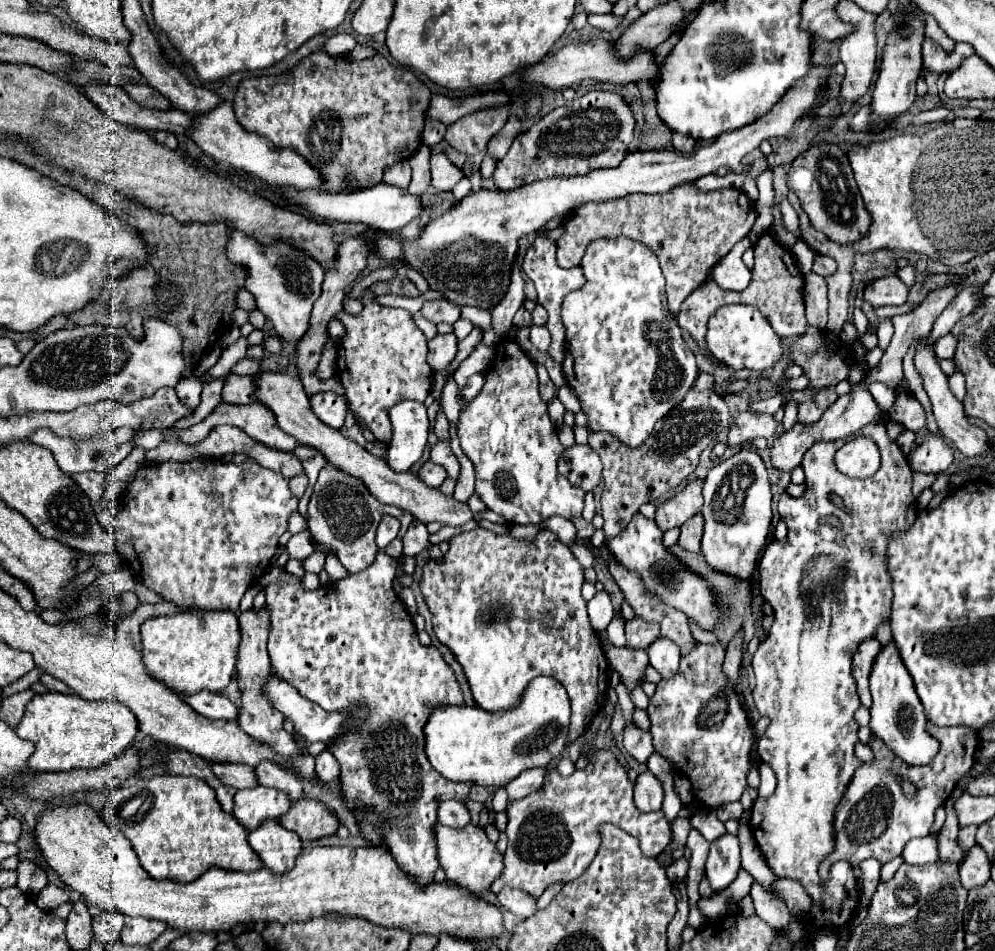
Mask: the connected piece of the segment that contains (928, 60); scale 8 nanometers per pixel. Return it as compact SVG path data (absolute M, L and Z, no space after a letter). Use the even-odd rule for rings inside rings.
M925 36L921 44L921 54L923 54L923 70L949 74L953 72L953 68L959 68L959 64L973 54L973 46L957 42L951 52L945 52L941 46L937 46L931 38Z

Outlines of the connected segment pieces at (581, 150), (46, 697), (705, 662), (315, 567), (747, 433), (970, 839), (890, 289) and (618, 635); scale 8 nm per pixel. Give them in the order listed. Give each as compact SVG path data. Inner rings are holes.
M601 90L587 92L575 98L571 104L547 112L527 132L519 134L505 158L497 162L493 182L499 192L511 192L543 178L583 176L599 168L613 168L625 158L625 152L633 142L633 126L633 110L621 96ZM585 106L605 108L599 110Z
M35 694L17 726L17 736L35 742L29 768L39 772L65 772L75 768L101 768L123 752L139 732L135 714L113 700L87 702L77 694Z
M721 642L697 644L687 650L681 656L679 672L657 684L657 690L647 706L651 722L649 732L653 736L655 752L667 758L675 770L689 778L695 798L709 808L741 800L741 794L747 788L747 774L753 768L751 756L757 744L743 700L723 674L723 660L725 648ZM715 698L725 698L729 702L729 710L719 724L701 724L699 714L703 706Z
M317 550L303 560L303 568L307 572L315 572L315 574L319 574L323 570L323 564L325 564L325 554L317 552Z
M743 412L735 418L735 422L729 428L727 444L729 448L741 448L745 442L751 442L753 438L773 438L775 436L777 422L771 414L753 414Z
M965 826L959 830L961 848L971 848L975 844L975 832L977 832L977 826Z
M887 274L883 278L873 280L863 294L865 302L871 302L875 308L881 306L901 306L907 302L907 286L897 274Z
M621 612L611 620L611 624L607 626L605 634L607 634L607 640L613 642L613 646L619 646L619 648L625 648L625 636L623 636L623 626L625 626L625 618L621 616Z

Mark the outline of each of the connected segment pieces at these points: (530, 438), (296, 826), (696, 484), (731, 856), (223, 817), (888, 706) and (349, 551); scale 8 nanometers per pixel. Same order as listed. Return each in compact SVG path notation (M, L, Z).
M503 338L485 374L481 392L461 408L457 436L463 454L475 468L475 492L483 504L505 516L509 524L535 524L559 514L579 518L585 492L557 472L563 444L539 396L535 362L511 340Z
M299 800L281 816L281 826L295 832L301 840L319 840L337 832L337 818L317 800Z
M693 480L675 498L657 506L657 516L655 516L657 526L661 530L679 528L685 520L701 512L701 506L703 506L701 488L703 488L703 480Z
M723 834L715 842L711 842L705 876L713 890L727 888L741 868L741 854L739 854L739 840L733 834Z
M165 774L165 776L155 776L155 778L133 780L127 786L119 788L109 798L103 818L129 838L141 866L155 880L173 880L173 882L187 884L187 882L197 880L203 872L207 872L209 866L217 866L223 870L263 868L261 858L253 852L253 848L249 848L247 830L235 820L233 814L223 812L221 804L215 798L213 788L209 788L203 780L197 780L195 776Z
M893 642L881 646L881 652L877 654L873 662L869 686L871 686L871 696L873 696L869 726L873 728L873 732L907 764L911 766L929 764L939 750L939 742L925 732L927 720L923 714L921 700L917 700L913 678L909 676L909 670L905 668L905 664L901 664L901 656Z
M335 464L323 466L323 470L319 472L319 478L313 486L311 500L309 500L309 532L311 532L313 540L317 542L317 546L323 548L323 552L333 552L349 574L357 574L357 572L369 568L369 564L373 564L375 554L377 554L375 530L385 514L391 514L401 520L399 538L397 538L393 550L387 552L389 556L401 556L401 550L403 550L401 538L407 532L409 522L413 522L413 516L401 508L381 504L365 488L365 484L361 484L361 480L357 480L355 476L349 476L347 472L341 472L341 468L337 468Z

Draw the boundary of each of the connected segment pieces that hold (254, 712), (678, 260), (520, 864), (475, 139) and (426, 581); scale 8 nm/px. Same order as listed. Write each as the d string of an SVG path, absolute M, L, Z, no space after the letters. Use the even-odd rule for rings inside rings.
M263 608L261 612L241 612L239 614L239 624L241 624L241 646L239 646L239 658L237 658L237 684L241 690L241 706L237 712L237 724L251 734L253 738L273 746L279 754L291 756L297 752L297 744L293 740L291 734L287 734L283 730L283 722L285 716L281 716L281 712L277 712L277 708L273 708L273 704L269 702L269 698L265 696L265 684L269 680L269 676L273 674L271 662L269 662L269 654L267 654L267 636L269 636L269 612L267 608Z
M693 182L681 184L665 194L629 194L609 202L589 202L565 218L565 234L557 240L557 264L573 268L589 242L599 238L625 236L653 248L667 280L667 300L673 314L681 302L707 280L707 270L715 266L739 240L743 240L755 222L755 206L745 192L735 188L701 192Z
M593 748L589 764L567 778L557 770L549 770L541 790L521 800L507 802L505 812L505 834L509 838L509 846L503 856L505 868L491 886L493 894L503 886L513 886L539 898L551 884L567 884L575 880L585 872L585 868L589 868L597 854L601 824L613 824L635 836L649 858L657 858L671 842L671 822L667 822L661 810L645 814L635 808L633 784L617 756L607 748Z
M509 106L477 110L459 118L447 128L445 140L463 154L477 154L487 148L489 140L503 128L507 122Z
M475 528L451 538L443 562L429 560L427 568L423 568L421 592L433 614L435 636L461 664L479 708L487 712L511 710L521 702L533 678L551 676L565 686L571 700L569 740L575 740L589 728L593 716L603 710L609 664L599 634L589 624L587 602L581 596L583 582L583 566L569 546L549 528L539 530L533 540L517 540L513 536L499 536L491 530Z

